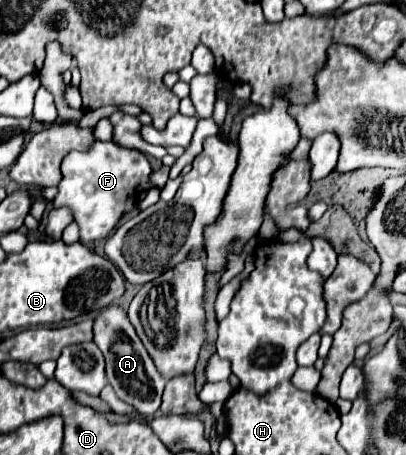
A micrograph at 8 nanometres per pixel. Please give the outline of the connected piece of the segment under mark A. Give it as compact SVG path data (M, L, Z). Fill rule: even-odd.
M111 305L109 309L101 311L99 317L95 319L93 327L93 341L95 345L103 351L105 363L107 363L107 379L109 385L113 387L115 395L125 401L125 403L135 403L135 409L143 415L153 415L159 409L161 403L161 393L165 387L165 379L157 373L149 353L141 345L141 339L137 337L133 325L127 319L127 313L121 307ZM135 399L135 401L133 401Z

